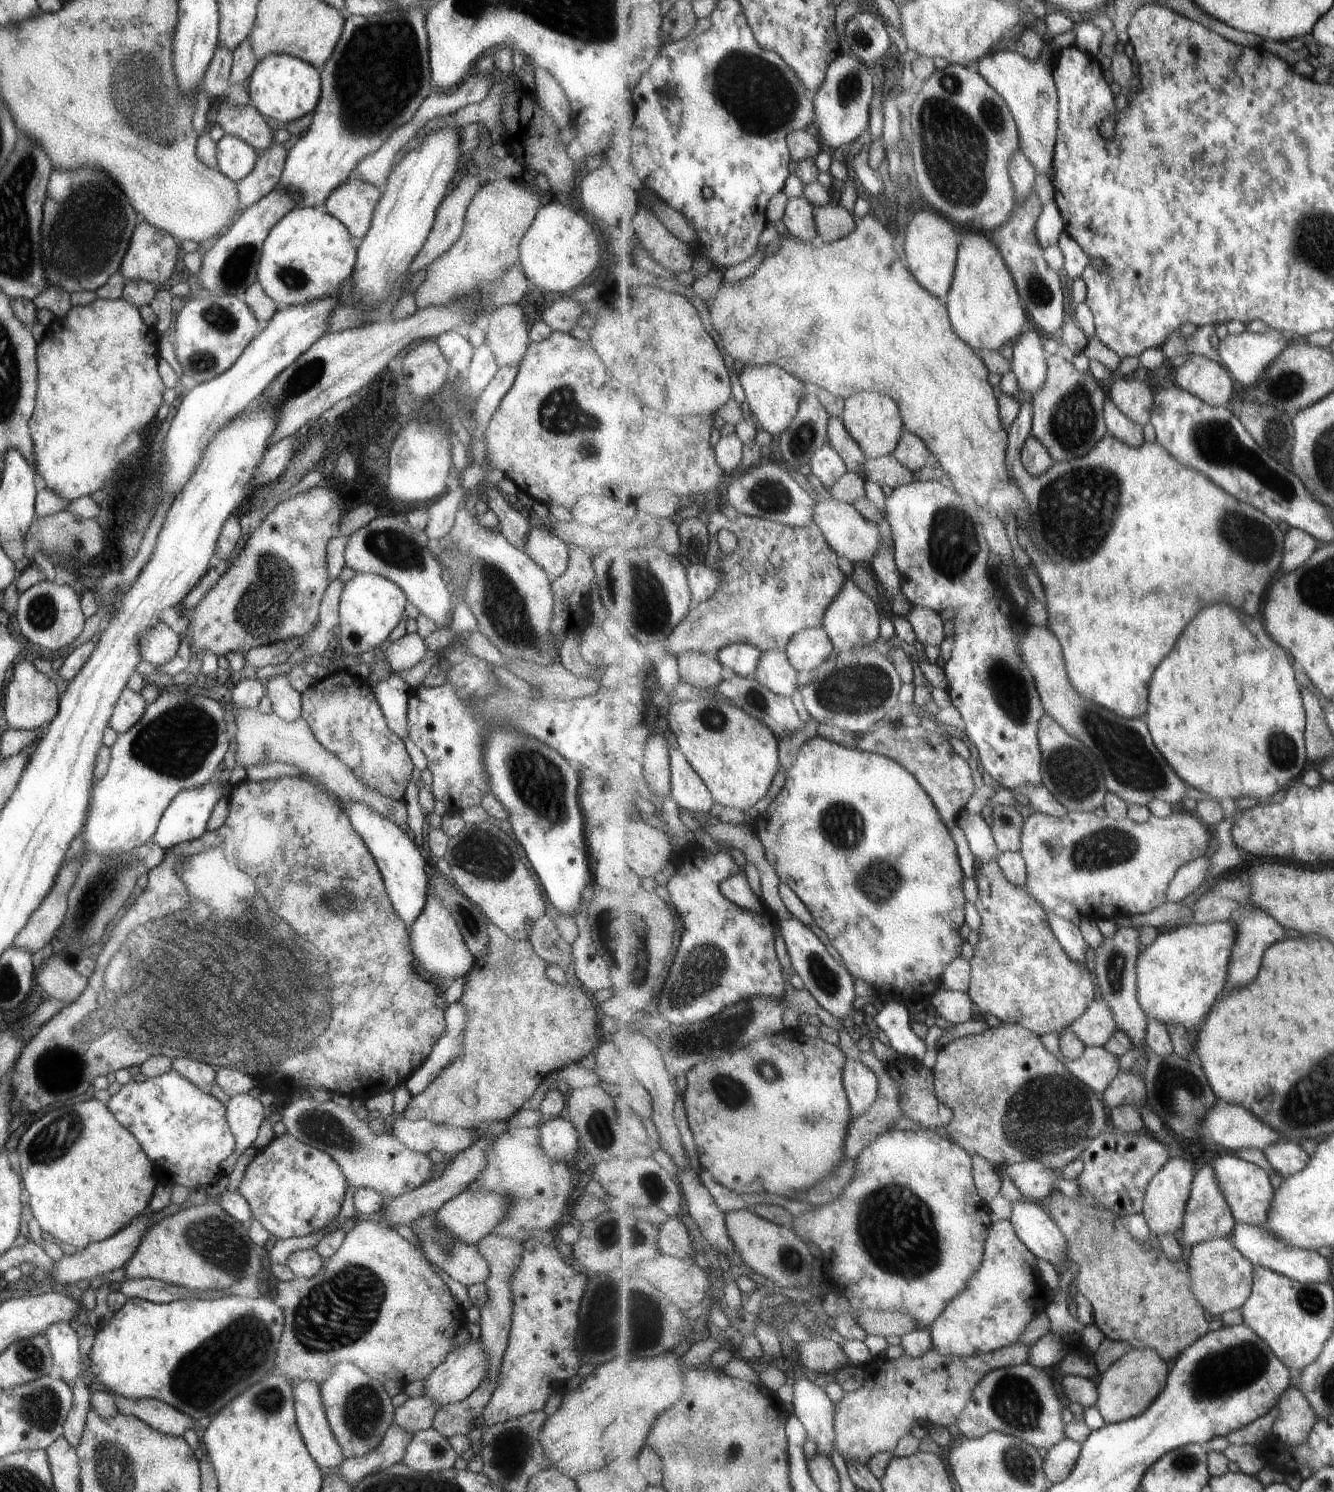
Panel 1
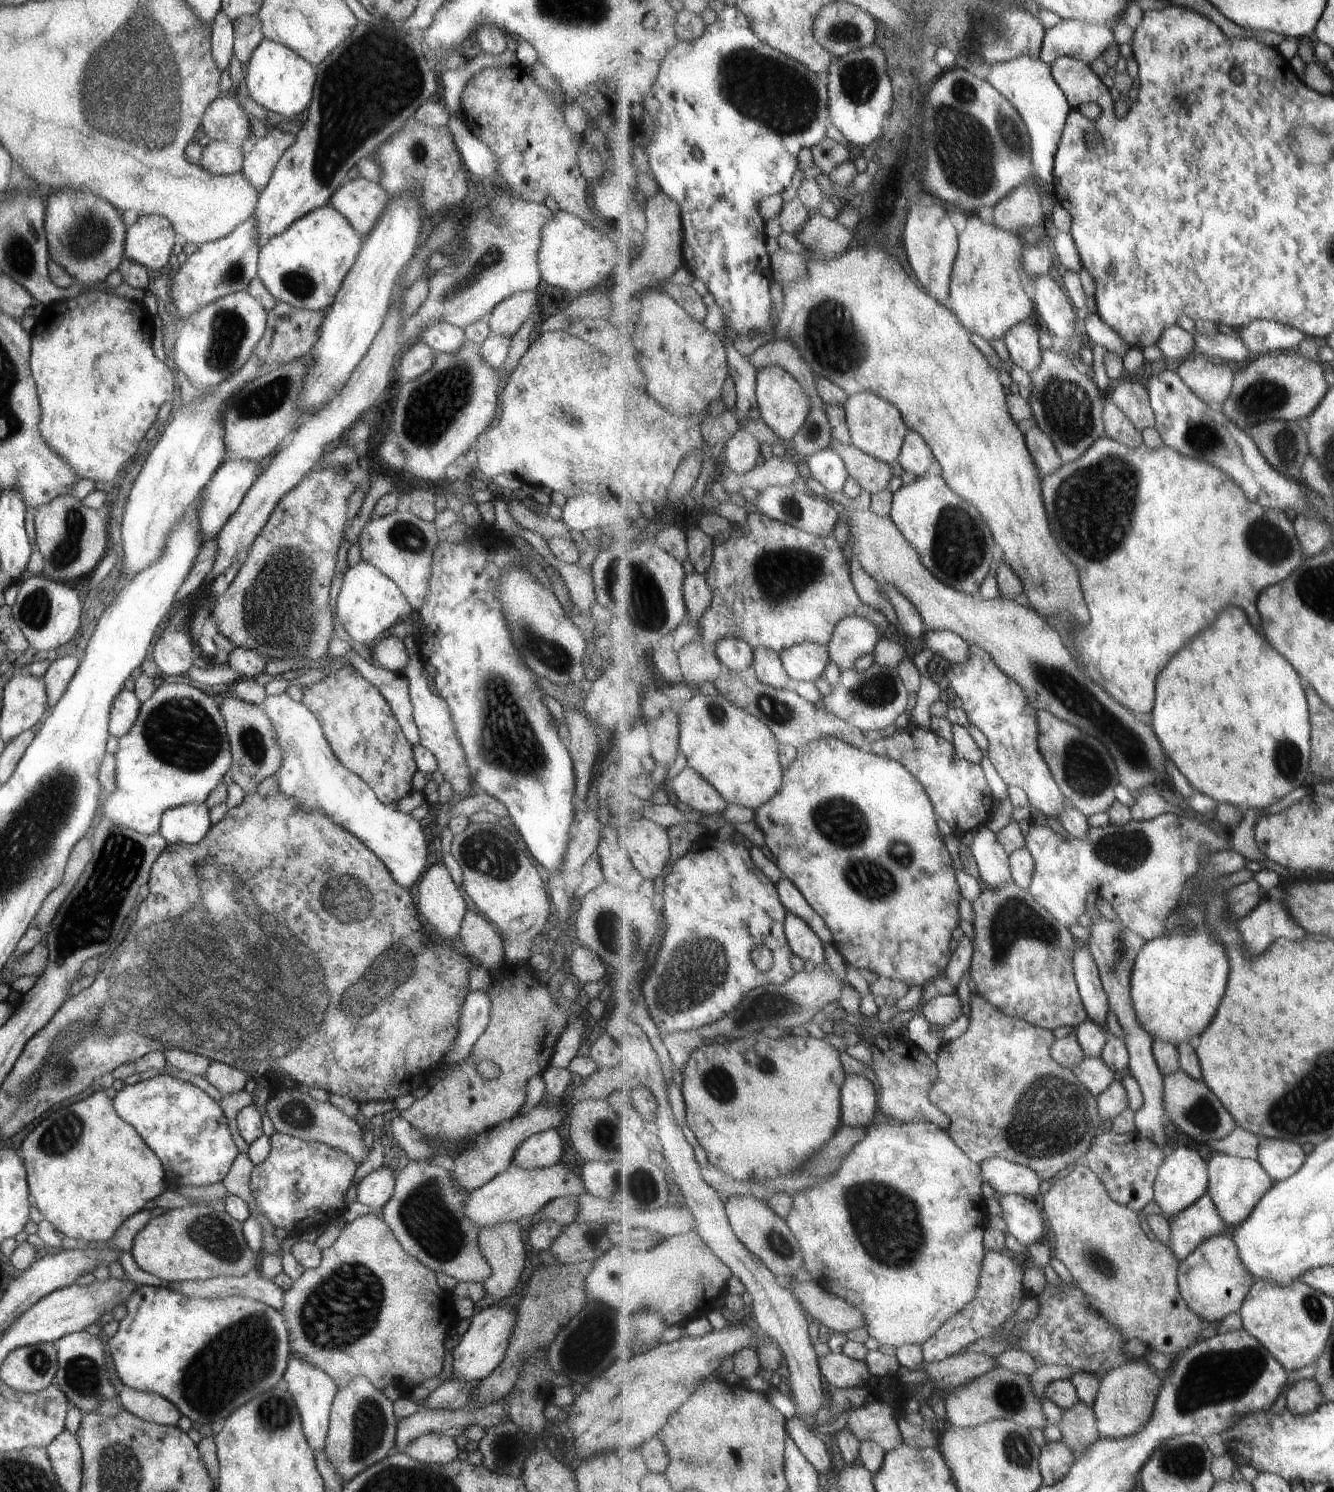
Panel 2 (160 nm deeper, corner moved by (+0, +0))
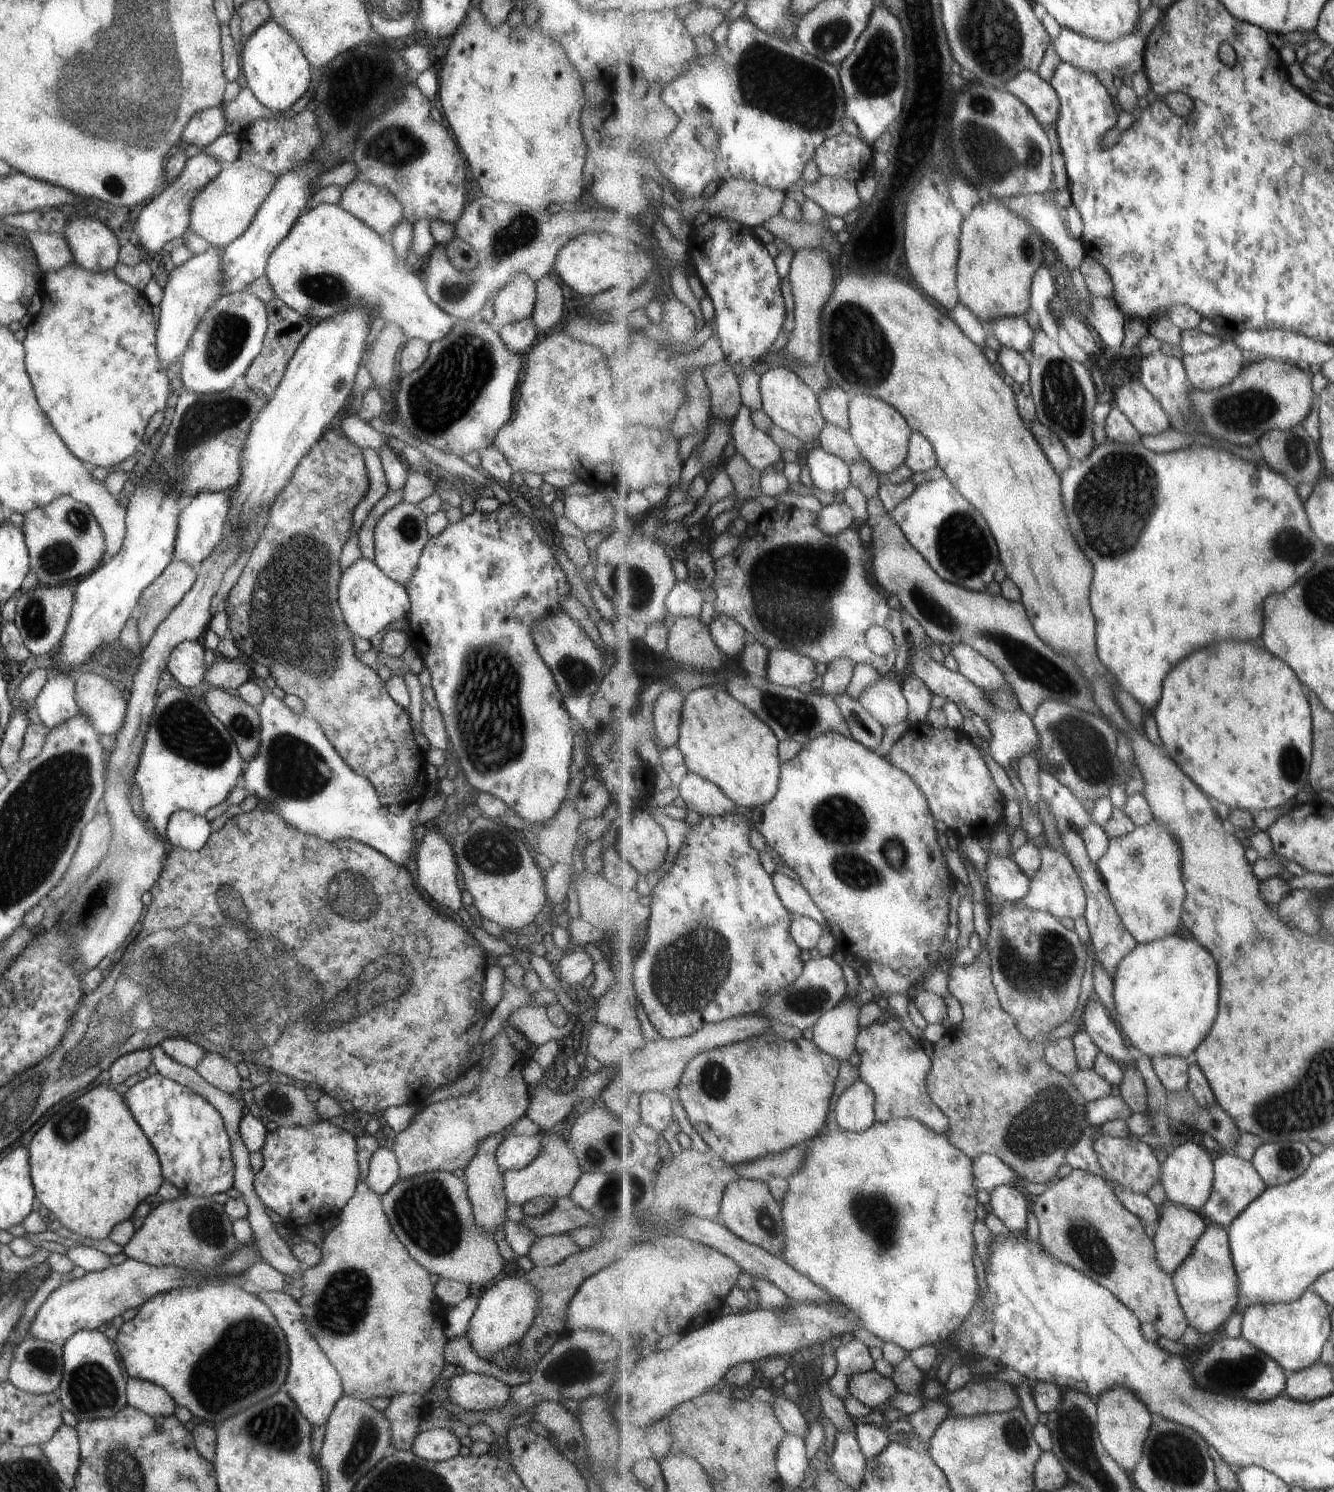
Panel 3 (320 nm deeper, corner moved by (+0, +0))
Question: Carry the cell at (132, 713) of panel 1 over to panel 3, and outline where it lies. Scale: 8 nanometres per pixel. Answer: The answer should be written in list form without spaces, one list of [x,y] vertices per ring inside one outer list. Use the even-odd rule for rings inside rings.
[[[79,670],[74,676],[74,701],[77,712],[85,717],[100,735],[114,735],[125,716],[127,701],[105,676]]]

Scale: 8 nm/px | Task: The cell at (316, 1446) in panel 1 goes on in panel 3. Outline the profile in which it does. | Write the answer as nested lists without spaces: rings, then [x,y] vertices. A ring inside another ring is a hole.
[[[252,1289],[278,1319],[278,1325],[284,1332],[288,1346],[288,1369],[283,1390],[297,1405],[301,1414],[313,1425],[324,1424],[328,1419],[333,1404],[343,1395],[340,1378],[335,1367],[327,1360],[315,1339],[305,1326],[304,1316],[297,1301],[281,1291],[264,1291]]]

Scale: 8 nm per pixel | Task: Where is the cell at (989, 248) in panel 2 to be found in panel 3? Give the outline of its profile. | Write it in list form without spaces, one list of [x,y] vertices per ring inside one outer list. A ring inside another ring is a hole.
[[[990,196],[973,208],[973,214],[965,222],[960,238],[960,260],[958,262],[958,290],[960,300],[965,303],[983,323],[1003,317],[1023,317],[1032,306],[1032,282],[1036,272],[1043,267],[1046,240],[1029,223],[1007,207],[1006,201]]]

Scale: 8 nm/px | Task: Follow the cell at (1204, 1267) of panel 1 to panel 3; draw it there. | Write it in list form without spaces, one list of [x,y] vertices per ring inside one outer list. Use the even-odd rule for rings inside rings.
[[[1209,1223],[1204,1235],[1198,1240],[1194,1251],[1174,1272],[1173,1277],[1181,1306],[1184,1308],[1190,1326],[1196,1329],[1197,1332],[1201,1332],[1201,1334],[1215,1332],[1215,1330],[1222,1331],[1223,1324],[1236,1312],[1236,1304],[1239,1300],[1238,1276],[1233,1264],[1228,1229],[1221,1225]]]

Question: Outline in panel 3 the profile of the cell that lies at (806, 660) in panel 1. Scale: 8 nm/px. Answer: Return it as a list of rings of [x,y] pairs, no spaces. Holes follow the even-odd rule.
[[[770,651],[767,678],[775,684],[797,688],[801,684],[813,682],[819,676],[816,664],[810,656],[797,651]]]

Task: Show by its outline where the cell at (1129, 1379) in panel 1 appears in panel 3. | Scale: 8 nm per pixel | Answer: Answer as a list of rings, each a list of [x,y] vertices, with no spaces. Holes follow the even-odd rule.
[[[1125,1385],[1113,1387],[1095,1401],[1098,1408],[1097,1426],[1102,1443],[1117,1464],[1131,1475],[1143,1458],[1143,1446],[1153,1426],[1153,1414]]]

